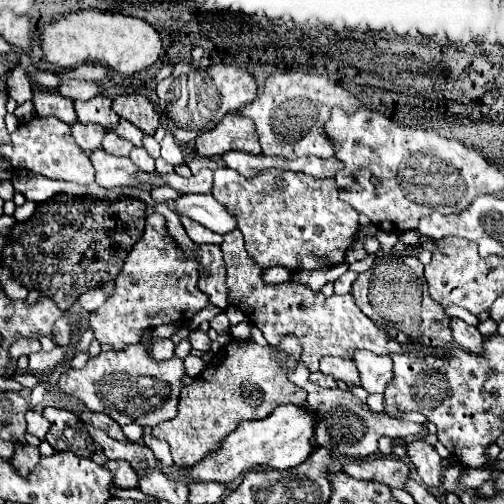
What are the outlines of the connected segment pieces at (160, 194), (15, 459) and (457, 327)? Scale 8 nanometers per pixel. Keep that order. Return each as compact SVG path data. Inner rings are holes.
M160 187L160 189L152 189L150 195L152 195L154 201L166 203L166 201L170 201L170 199L176 199L180 193L178 193L178 191L172 191L172 189L168 189L168 187Z
M18 447L10 459L12 467L16 467L16 471L20 471L20 475L26 475L28 471L32 471L32 467L40 461L40 453L36 447Z
M452 319L450 323L450 329L452 329L452 335L454 335L454 341L458 347L462 347L464 351L470 351L470 353L482 353L482 345L484 345L484 339L480 335L480 331L468 323L464 323L462 319Z

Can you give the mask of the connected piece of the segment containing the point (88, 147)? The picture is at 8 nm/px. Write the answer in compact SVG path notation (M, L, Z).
M74 123L72 125L72 135L76 139L76 143L86 151L86 153L92 153L94 149L100 147L102 143L102 137L104 137L104 129L100 125L82 125L82 123Z

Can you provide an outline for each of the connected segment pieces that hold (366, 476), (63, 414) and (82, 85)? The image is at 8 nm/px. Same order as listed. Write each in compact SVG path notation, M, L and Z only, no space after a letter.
M392 455L376 457L376 459L360 461L360 463L350 463L344 467L344 471L354 479L386 483L392 489L404 489L406 481L410 479L410 467L402 459Z
M44 407L42 415L50 421L46 441L56 451L72 451L74 455L80 455L80 457L94 455L96 443L88 435L86 425L74 413L56 409L56 407Z
M68 81L68 83L60 83L58 85L60 95L68 97L68 99L80 99L80 101L88 101L94 95L98 95L98 85L90 83L90 81Z

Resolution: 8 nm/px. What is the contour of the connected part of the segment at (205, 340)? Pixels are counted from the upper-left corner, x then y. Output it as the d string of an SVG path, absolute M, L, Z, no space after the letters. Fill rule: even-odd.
M192 331L190 333L190 343L192 343L192 347L194 349L198 349L198 351L208 351L210 349L210 337L204 333L204 331Z

